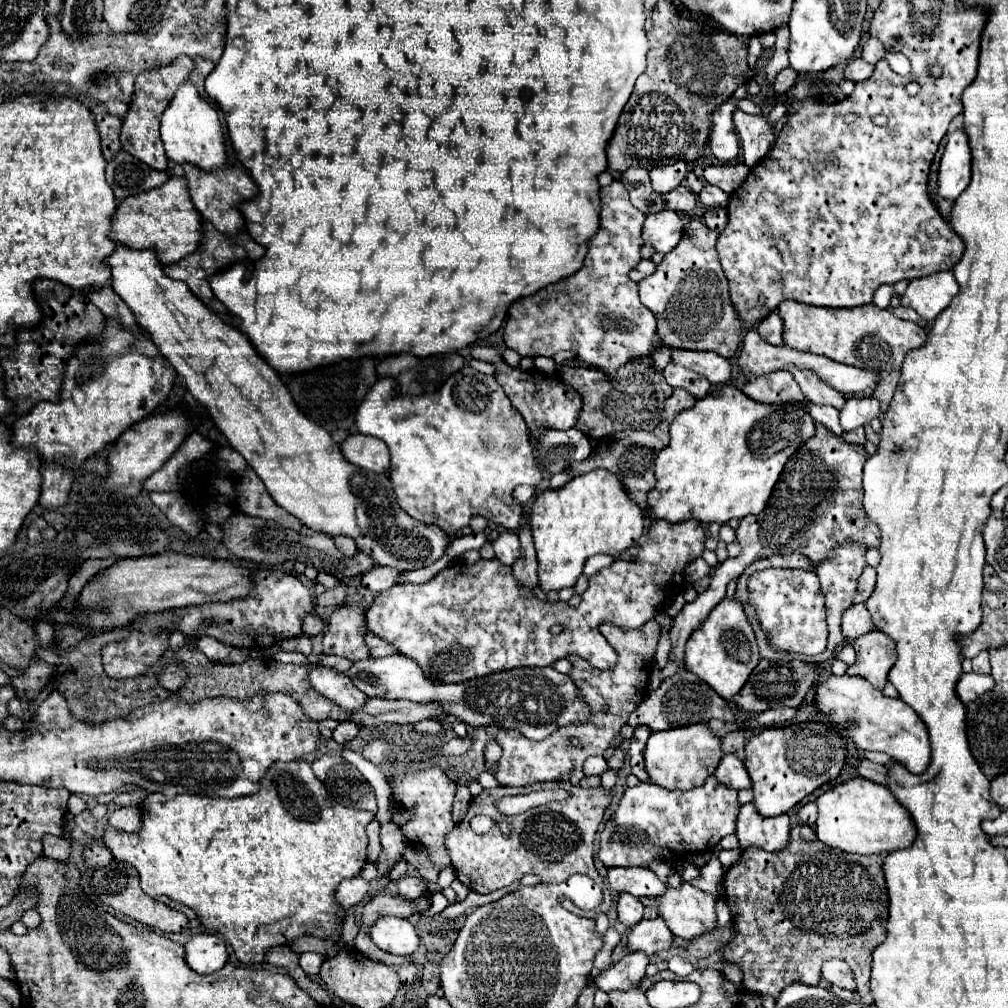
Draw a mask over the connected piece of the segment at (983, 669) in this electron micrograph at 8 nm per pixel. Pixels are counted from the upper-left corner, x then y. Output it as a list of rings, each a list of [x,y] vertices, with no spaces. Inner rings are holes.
[[[980,652],[978,656],[972,658],[972,666],[976,674],[990,674],[990,662],[988,662],[988,652]]]

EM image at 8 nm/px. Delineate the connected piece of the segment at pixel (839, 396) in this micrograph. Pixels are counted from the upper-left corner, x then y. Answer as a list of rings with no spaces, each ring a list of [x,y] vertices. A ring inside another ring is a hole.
[[[790,370],[790,374],[796,378],[802,394],[808,398],[808,402],[820,404],[820,406],[834,406],[836,410],[842,410],[842,406],[846,404],[844,394],[836,392],[828,384],[820,382],[816,378],[816,374],[808,374],[808,370]]]

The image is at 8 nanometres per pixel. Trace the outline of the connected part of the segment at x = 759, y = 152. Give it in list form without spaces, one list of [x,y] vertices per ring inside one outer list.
[[[736,110],[732,114],[734,126],[738,130],[738,136],[742,140],[742,154],[746,166],[756,166],[760,158],[764,158],[770,150],[770,144],[774,142],[772,124],[764,116],[746,114],[742,110]]]

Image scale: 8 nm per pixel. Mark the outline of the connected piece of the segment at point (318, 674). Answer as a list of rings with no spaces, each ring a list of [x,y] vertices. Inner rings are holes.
[[[316,664],[308,670],[308,682],[320,696],[340,704],[344,710],[356,710],[356,706],[364,704],[364,692],[360,692],[352,680],[336,668]]]

